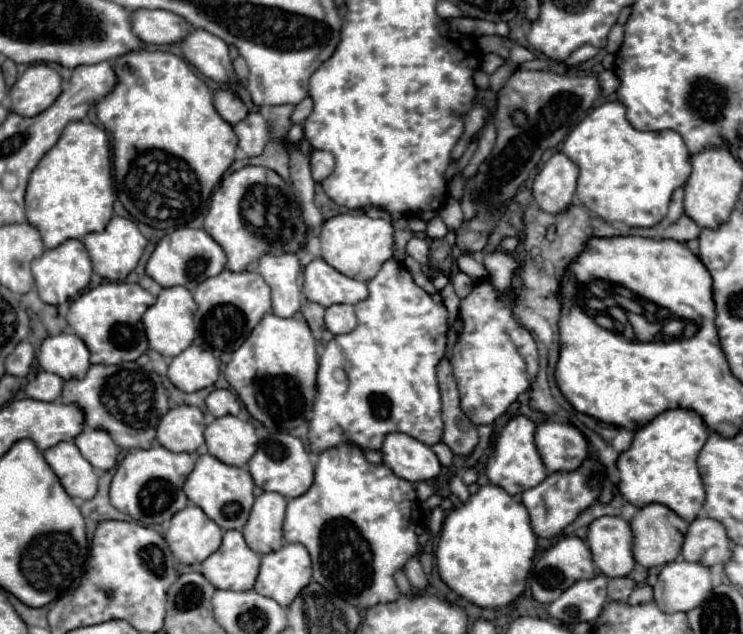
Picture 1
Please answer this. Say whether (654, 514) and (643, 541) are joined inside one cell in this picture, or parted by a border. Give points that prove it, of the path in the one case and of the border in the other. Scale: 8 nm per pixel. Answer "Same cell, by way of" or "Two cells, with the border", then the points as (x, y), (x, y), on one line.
Same cell, by way of (641, 526)

